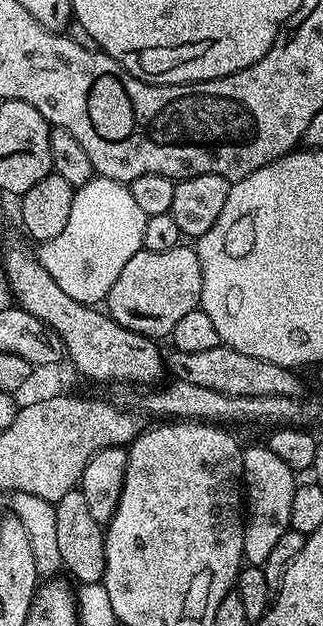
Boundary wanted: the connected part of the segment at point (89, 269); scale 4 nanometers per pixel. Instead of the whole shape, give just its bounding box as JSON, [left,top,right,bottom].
[37,176,147,304]

